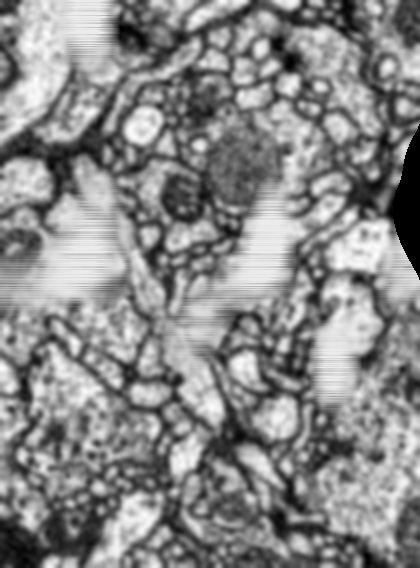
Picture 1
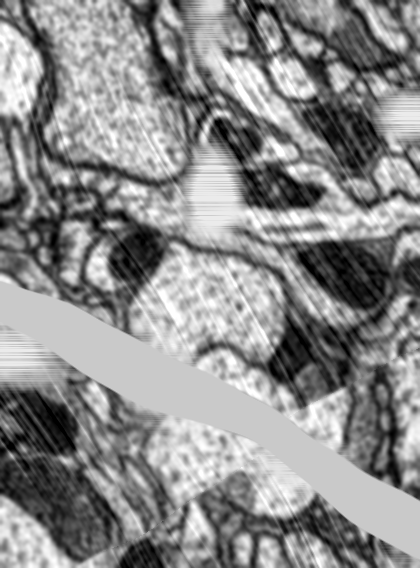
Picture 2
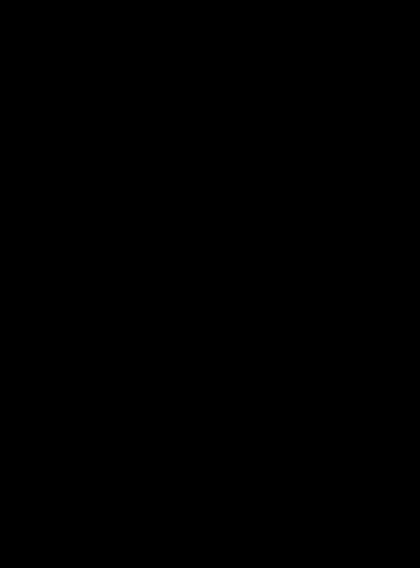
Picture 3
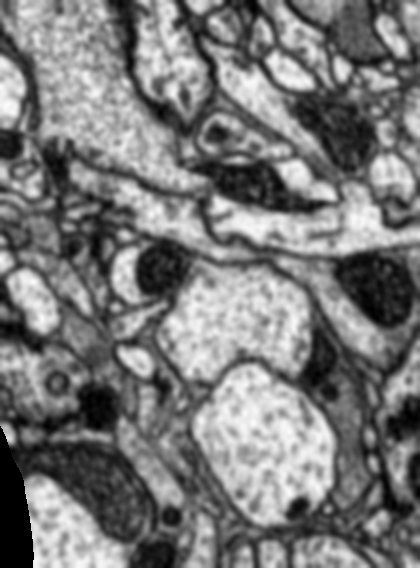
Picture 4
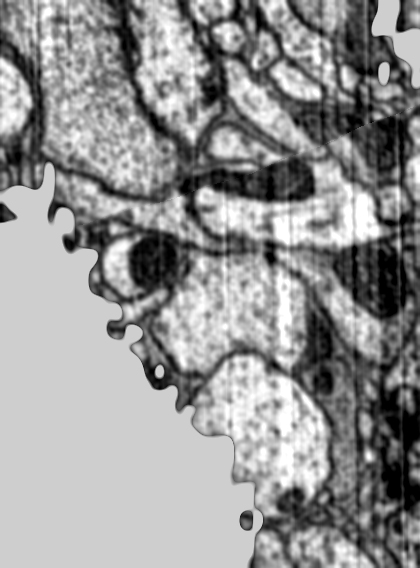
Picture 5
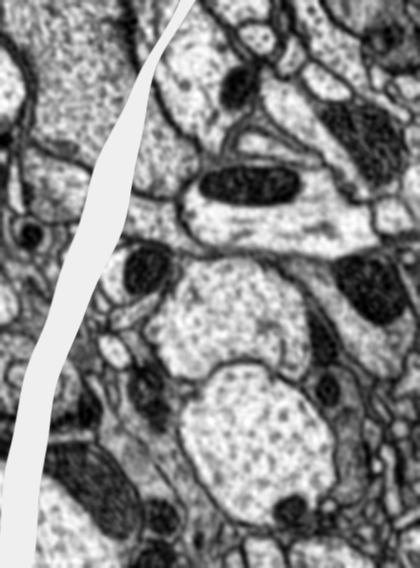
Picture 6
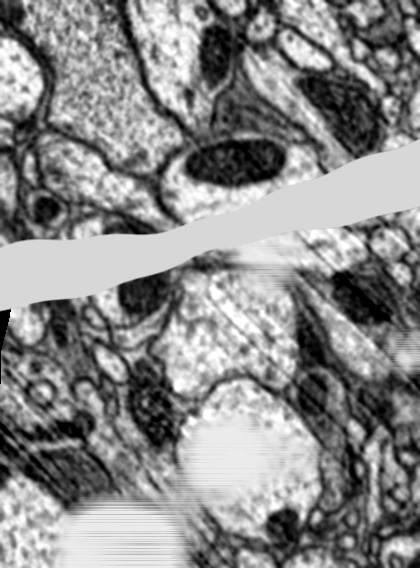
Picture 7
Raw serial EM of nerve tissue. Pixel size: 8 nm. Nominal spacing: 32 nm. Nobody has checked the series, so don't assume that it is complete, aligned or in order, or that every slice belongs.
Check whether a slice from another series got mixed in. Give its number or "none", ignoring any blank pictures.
1

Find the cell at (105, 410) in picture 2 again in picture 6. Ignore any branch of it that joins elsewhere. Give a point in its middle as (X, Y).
(114, 351)

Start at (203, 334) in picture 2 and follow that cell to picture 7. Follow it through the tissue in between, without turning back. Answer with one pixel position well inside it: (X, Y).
(224, 324)

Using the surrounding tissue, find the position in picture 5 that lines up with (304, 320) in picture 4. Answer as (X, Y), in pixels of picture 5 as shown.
(299, 312)

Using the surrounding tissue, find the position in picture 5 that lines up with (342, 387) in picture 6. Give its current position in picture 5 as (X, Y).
(339, 376)

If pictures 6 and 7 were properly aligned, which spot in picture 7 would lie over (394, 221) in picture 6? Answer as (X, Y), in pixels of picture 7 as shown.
(390, 241)

